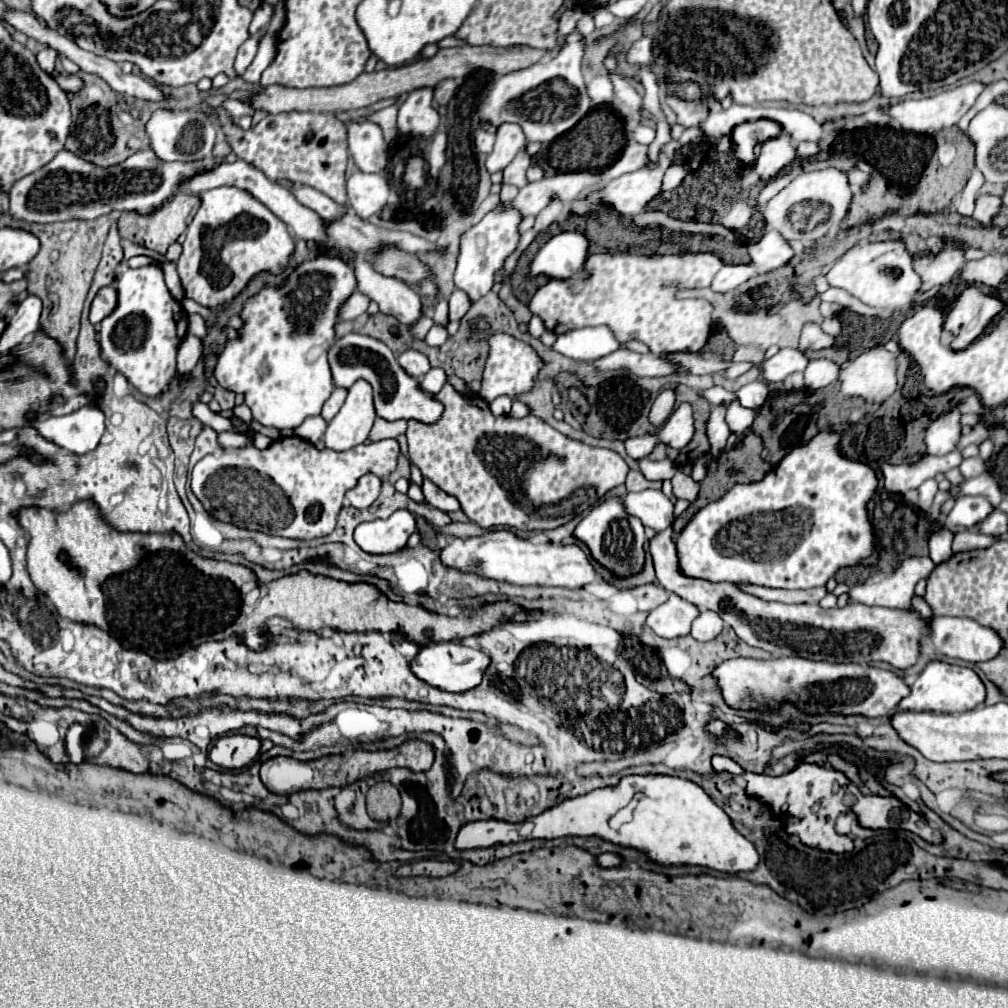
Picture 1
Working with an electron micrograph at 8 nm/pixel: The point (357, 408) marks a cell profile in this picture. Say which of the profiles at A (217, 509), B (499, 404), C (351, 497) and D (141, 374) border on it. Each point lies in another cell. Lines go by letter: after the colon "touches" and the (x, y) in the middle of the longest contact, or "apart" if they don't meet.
A: touches (345, 450)
B: apart
C: apart
D: apart

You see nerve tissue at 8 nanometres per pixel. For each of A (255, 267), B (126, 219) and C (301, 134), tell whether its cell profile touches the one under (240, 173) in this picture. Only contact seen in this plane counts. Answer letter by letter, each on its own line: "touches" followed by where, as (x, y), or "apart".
A: touches (258, 200)
B: touches (191, 193)
C: touches (257, 169)

